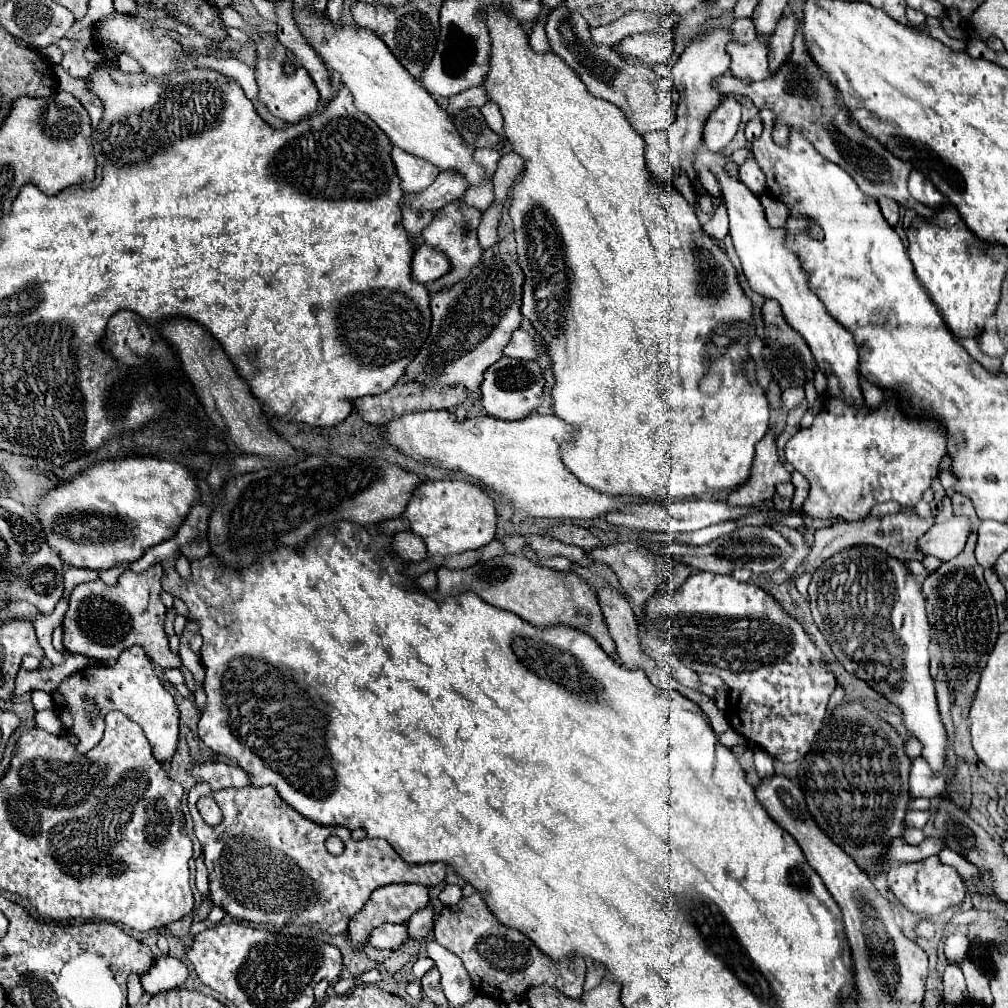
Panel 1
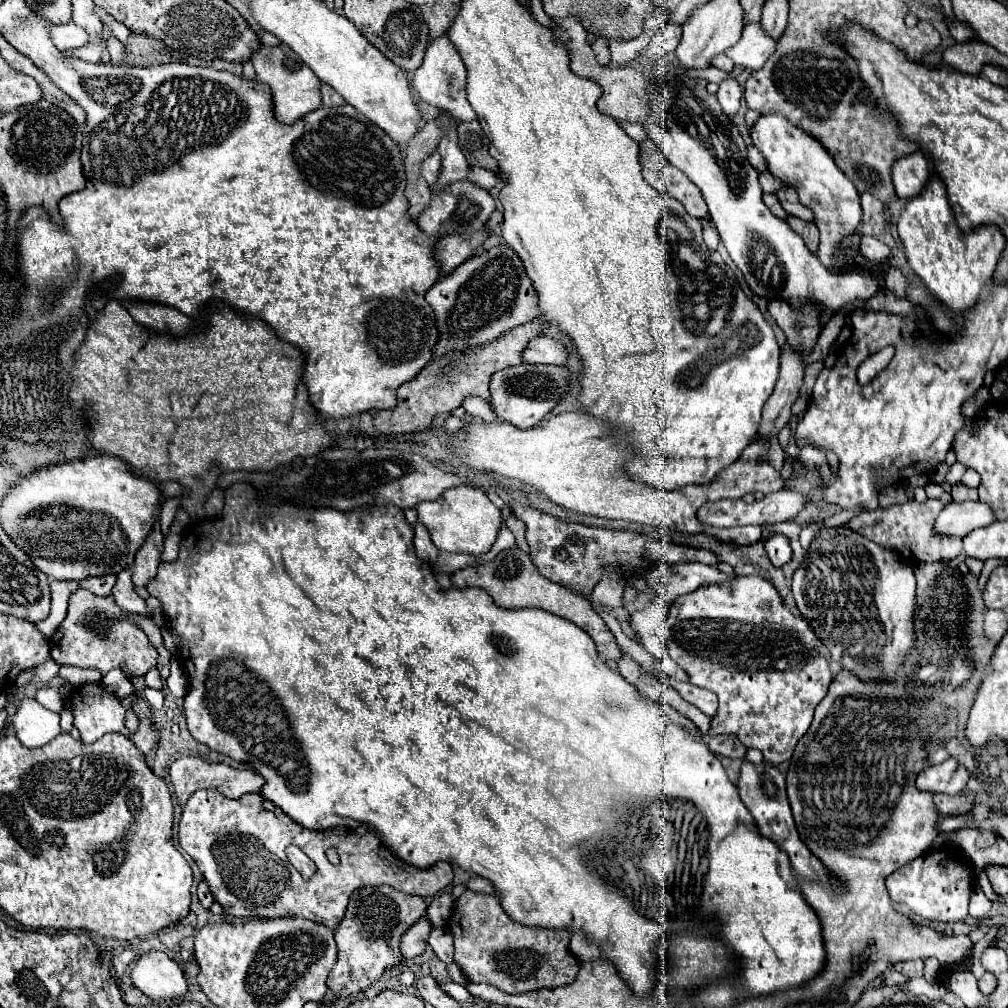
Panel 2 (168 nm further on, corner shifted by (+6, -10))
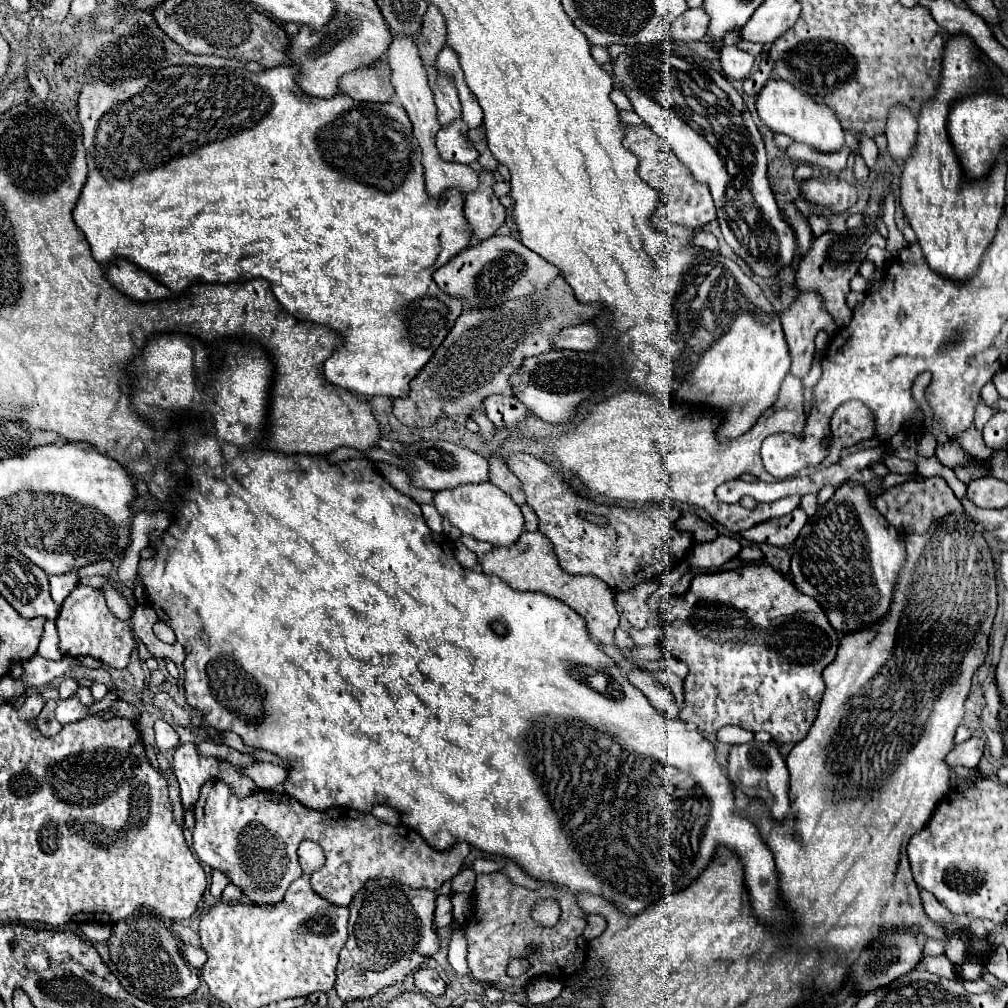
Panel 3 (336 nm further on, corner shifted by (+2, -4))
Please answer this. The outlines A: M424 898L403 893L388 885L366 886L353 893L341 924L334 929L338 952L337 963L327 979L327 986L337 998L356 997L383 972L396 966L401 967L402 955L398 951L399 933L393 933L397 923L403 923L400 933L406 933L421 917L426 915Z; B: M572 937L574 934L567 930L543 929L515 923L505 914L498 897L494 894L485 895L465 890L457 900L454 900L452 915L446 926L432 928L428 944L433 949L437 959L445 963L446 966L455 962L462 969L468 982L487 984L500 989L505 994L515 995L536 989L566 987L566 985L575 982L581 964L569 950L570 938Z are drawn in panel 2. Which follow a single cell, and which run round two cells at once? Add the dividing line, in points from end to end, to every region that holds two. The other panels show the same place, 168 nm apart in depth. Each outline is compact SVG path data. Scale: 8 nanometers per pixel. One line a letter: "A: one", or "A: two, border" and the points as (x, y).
A: one
B: two, border (446, 926), (452, 934), (454, 961)

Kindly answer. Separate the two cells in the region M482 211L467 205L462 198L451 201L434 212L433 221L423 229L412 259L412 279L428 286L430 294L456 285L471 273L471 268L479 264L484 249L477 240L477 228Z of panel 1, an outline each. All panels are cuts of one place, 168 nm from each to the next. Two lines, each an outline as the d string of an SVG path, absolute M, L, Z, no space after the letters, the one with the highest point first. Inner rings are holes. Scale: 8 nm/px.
M462 198L451 201L451 203L439 209L439 211L434 212L433 221L430 221L429 225L423 229L420 241L425 242L426 245L432 245L432 247L436 247L442 253L445 253L450 261L450 269L444 277L428 283L430 294L456 285L459 281L469 276L471 268L481 262L481 255L484 249L481 249L479 240L477 240L477 228L479 227L481 218L482 211L476 207L467 205L467 203L462 201Z
M425 242L417 243L412 259L412 279L422 285L436 281L450 269L450 261L440 249L426 245Z

